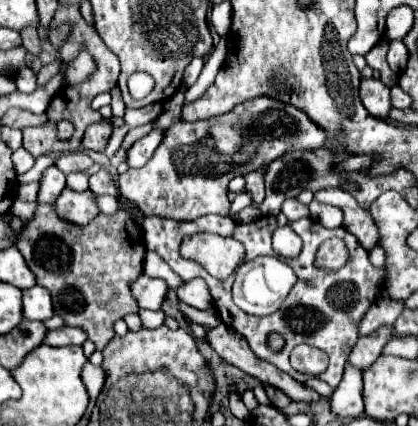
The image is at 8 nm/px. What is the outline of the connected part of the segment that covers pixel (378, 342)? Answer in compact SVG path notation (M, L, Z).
M382 326L376 332L358 338L358 342L352 348L352 354L350 354L348 360L360 370L368 368L382 354L382 348L388 342L388 334L392 334L392 326Z

